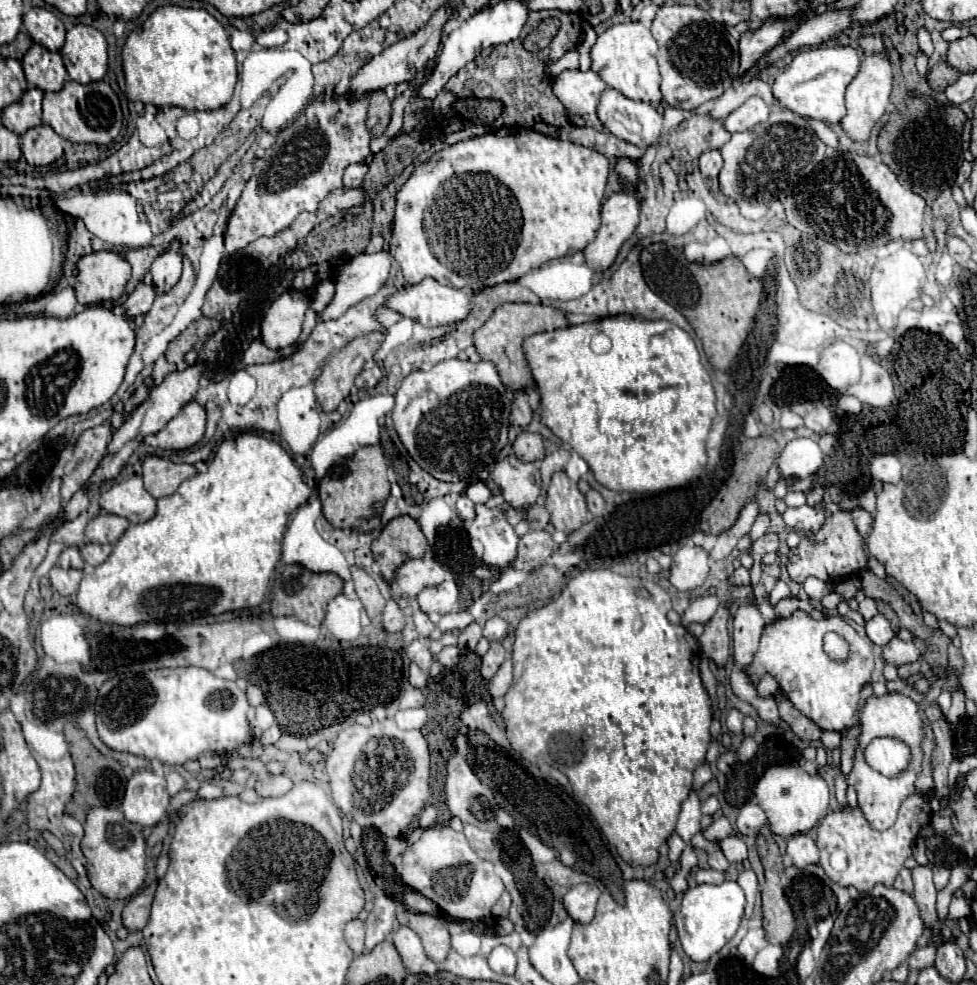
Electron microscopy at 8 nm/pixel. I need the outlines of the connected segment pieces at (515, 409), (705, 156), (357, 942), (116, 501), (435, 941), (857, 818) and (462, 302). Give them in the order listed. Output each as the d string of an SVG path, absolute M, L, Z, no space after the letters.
M517 391L513 405L511 405L511 425L527 427L531 421L531 407L529 407L529 397L525 391Z
M717 149L701 153L701 157L699 157L699 169L701 169L703 177L707 177L707 179L717 177L719 171L721 171L721 167L723 167L723 157L721 157L721 153Z
M359 919L349 921L345 927L345 941L357 955L363 953L363 939L365 939L365 923Z
M139 475L113 483L107 491L101 493L99 503L103 511L121 515L131 523L149 521L155 515L155 497L145 491Z
M399 911L397 919L401 925L411 927L423 941L425 953L431 961L441 963L449 949L451 949L451 941L449 941L449 931L447 931L447 923L441 921L435 915L423 915L423 913L413 913L413 911Z
M909 795L901 807L899 817L893 827L887 831L877 831L869 825L863 811L859 807L845 805L829 813L819 823L817 833L817 847L821 851L821 867L825 873L843 887L855 887L859 891L871 891L877 883L891 887L897 873L905 867L905 859L913 853L913 841L917 839L919 831L931 823L931 807L921 795Z
M425 277L421 283L405 285L403 289L389 295L385 301L385 307L401 313L403 317L415 319L427 327L437 327L437 325L449 325L449 323L465 319L465 315L469 313L469 307L471 307L471 293L439 285L435 279Z

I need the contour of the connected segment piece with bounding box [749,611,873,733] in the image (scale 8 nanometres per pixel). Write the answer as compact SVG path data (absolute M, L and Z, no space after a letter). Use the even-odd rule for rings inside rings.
M795 611L789 619L779 619L775 625L765 627L761 647L755 655L749 675L757 683L761 675L771 673L779 681L783 693L799 711L809 715L821 729L841 733L849 729L853 723L857 723L859 695L865 681L871 677L871 671L873 671L871 643L861 639L843 617L835 615L815 621L805 611ZM829 631L841 635L849 643L849 659L837 661L823 651L821 637Z

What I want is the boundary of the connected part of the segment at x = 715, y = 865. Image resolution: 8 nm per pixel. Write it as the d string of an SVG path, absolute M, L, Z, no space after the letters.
M717 849L713 853L709 853L709 865L711 869L717 869L717 871L725 871L729 867L729 861L725 859L725 855Z

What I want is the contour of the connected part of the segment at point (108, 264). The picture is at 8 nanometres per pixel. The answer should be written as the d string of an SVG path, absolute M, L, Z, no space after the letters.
M97 251L77 261L75 293L83 305L117 299L131 277L131 265L115 251Z

